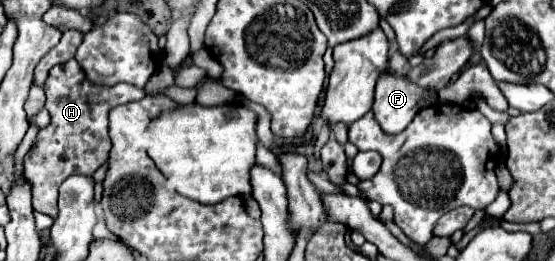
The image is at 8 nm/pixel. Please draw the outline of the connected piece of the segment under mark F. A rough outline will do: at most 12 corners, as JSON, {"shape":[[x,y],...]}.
{"shape":[[385,70],[375,86],[375,120],[399,134],[437,96]]}

